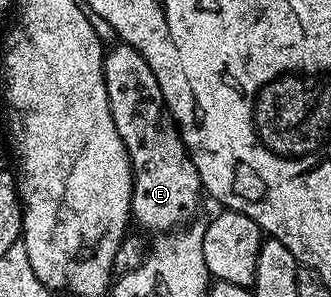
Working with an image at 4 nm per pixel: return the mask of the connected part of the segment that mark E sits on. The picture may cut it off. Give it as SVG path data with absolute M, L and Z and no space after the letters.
M125 43L107 48L102 66L112 123L116 123L120 139L124 139L134 172L134 194L130 204L133 224L151 229L154 235L177 230L191 220L189 217L197 211L198 200L204 197L204 190L190 152L182 142L178 124L166 106L160 83L156 83L156 75L152 75L152 67L148 67L144 55Z

